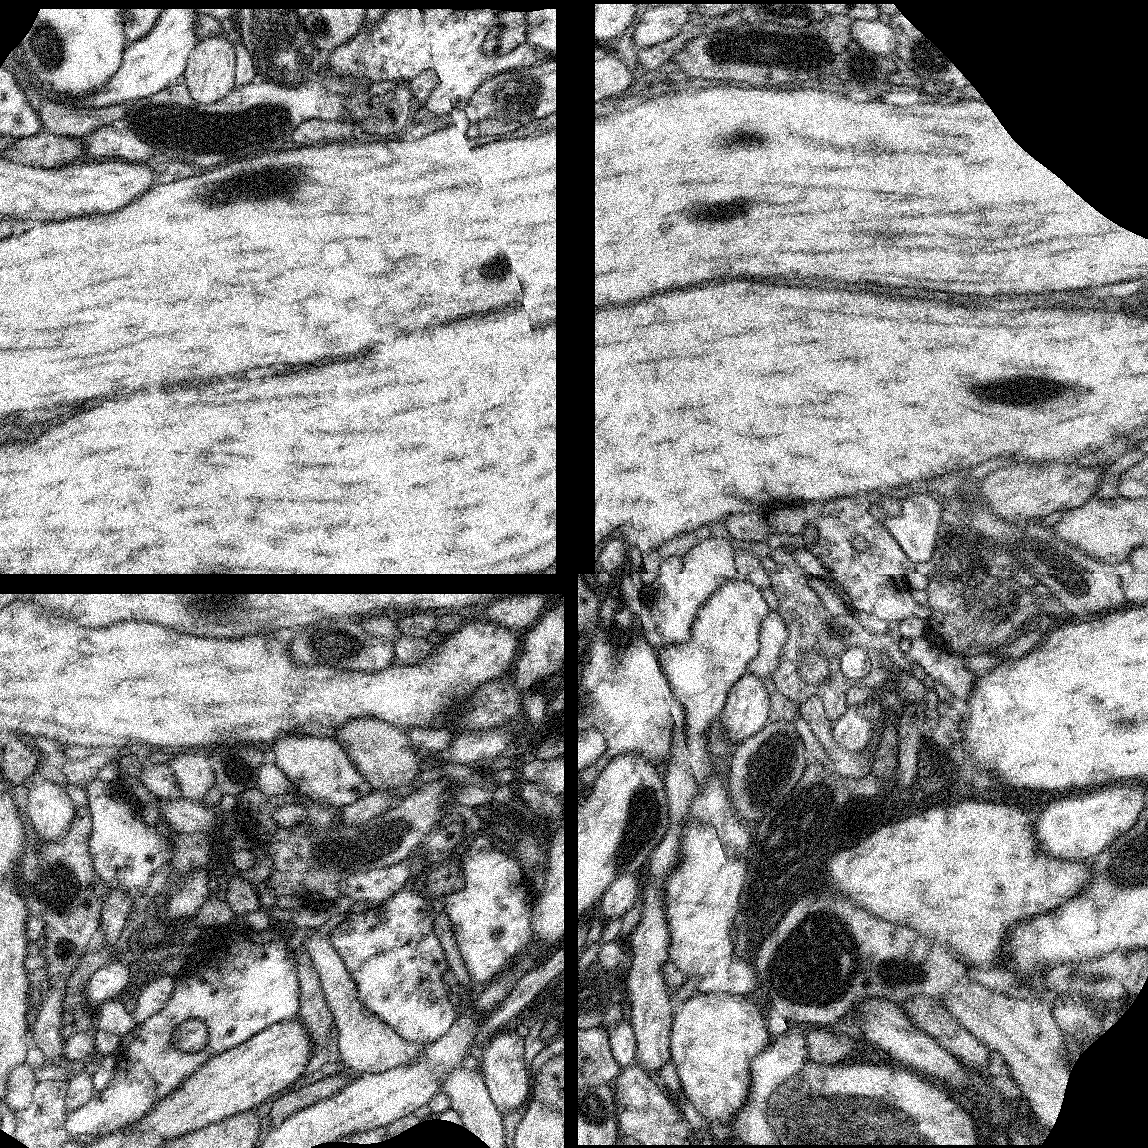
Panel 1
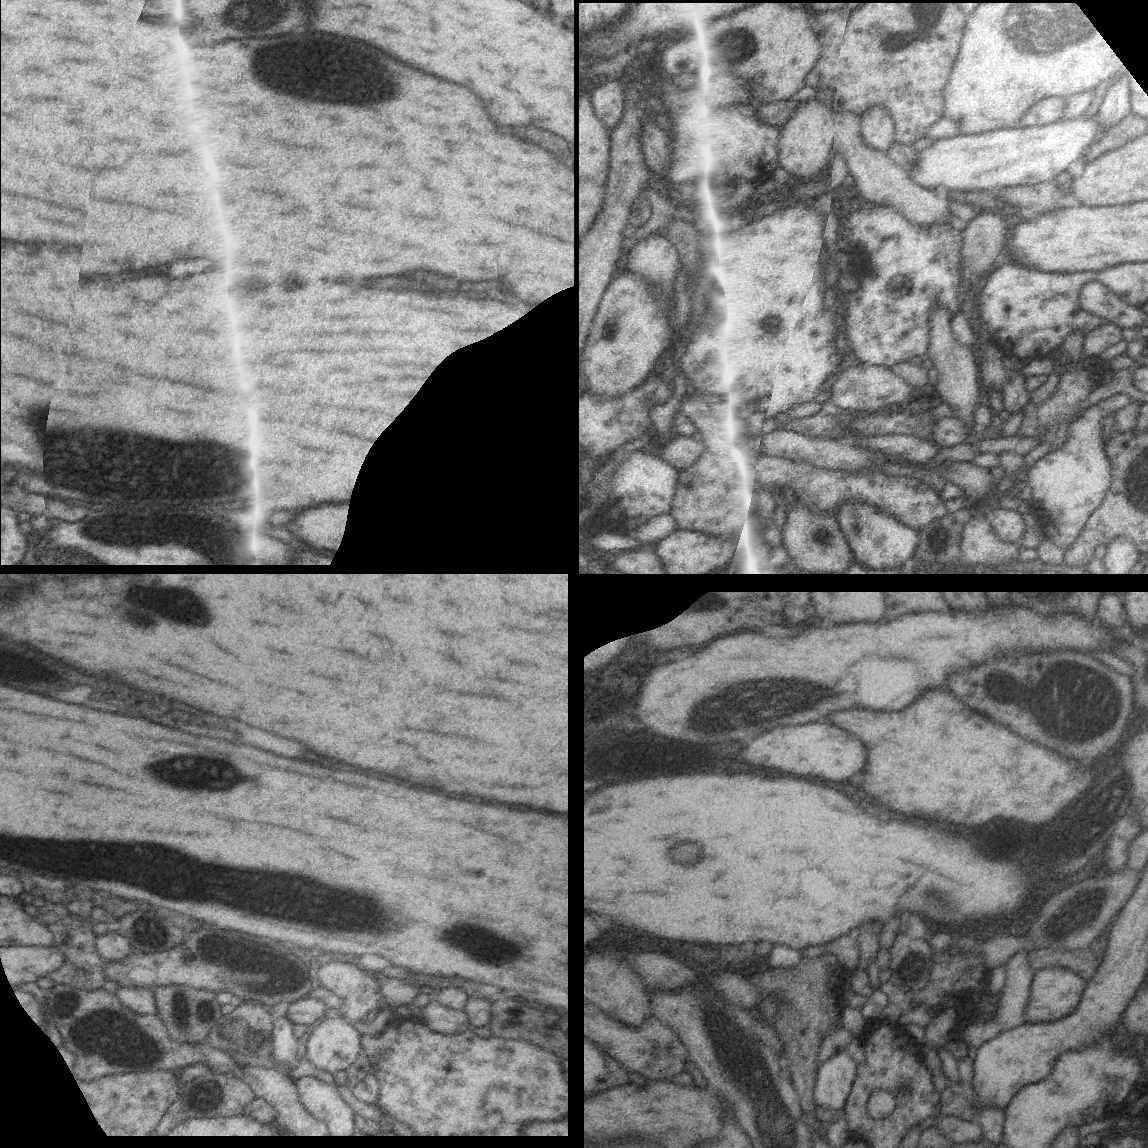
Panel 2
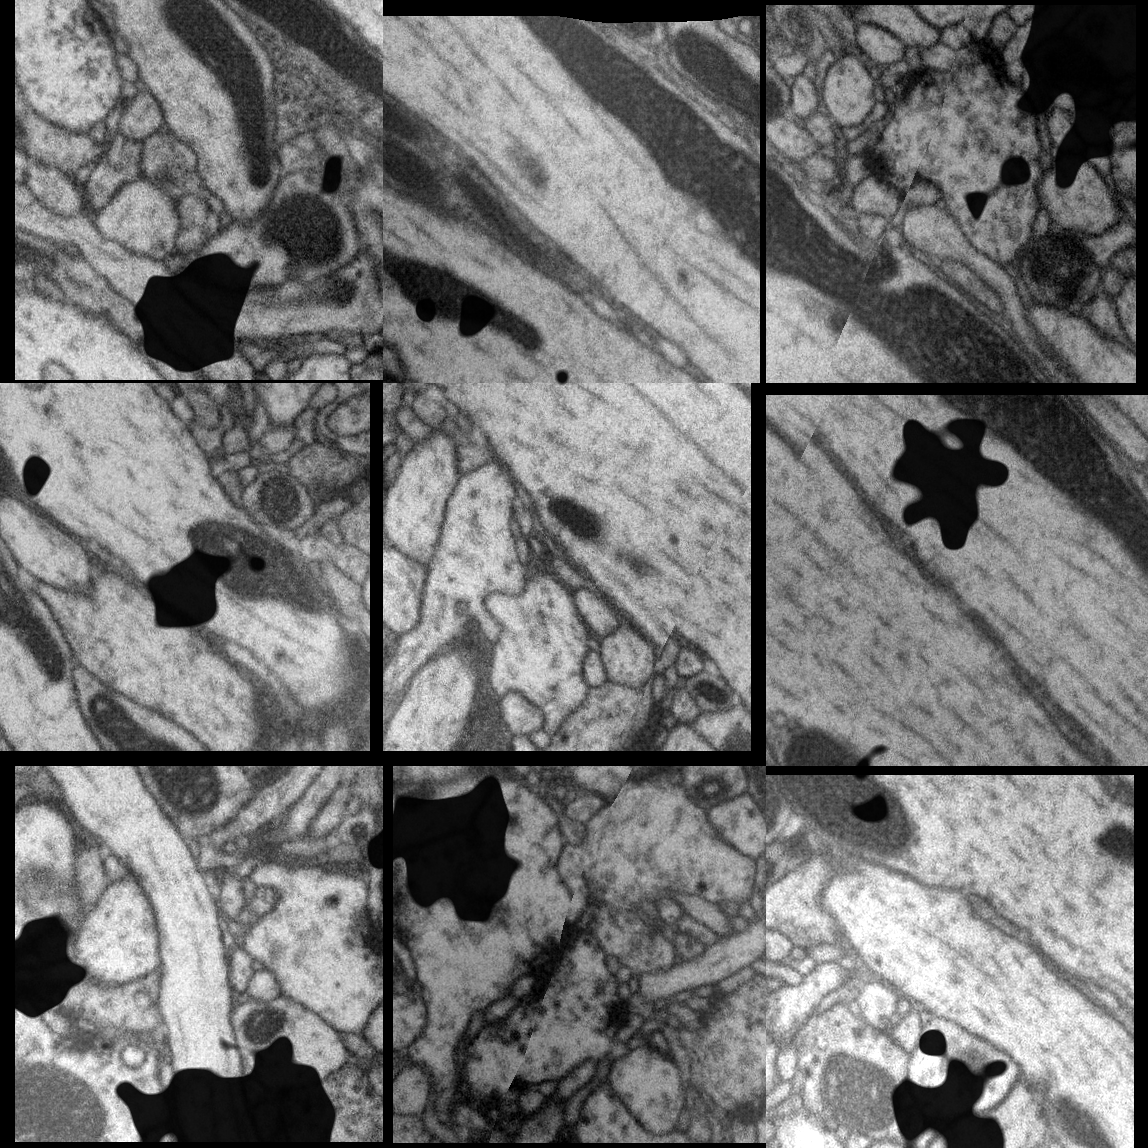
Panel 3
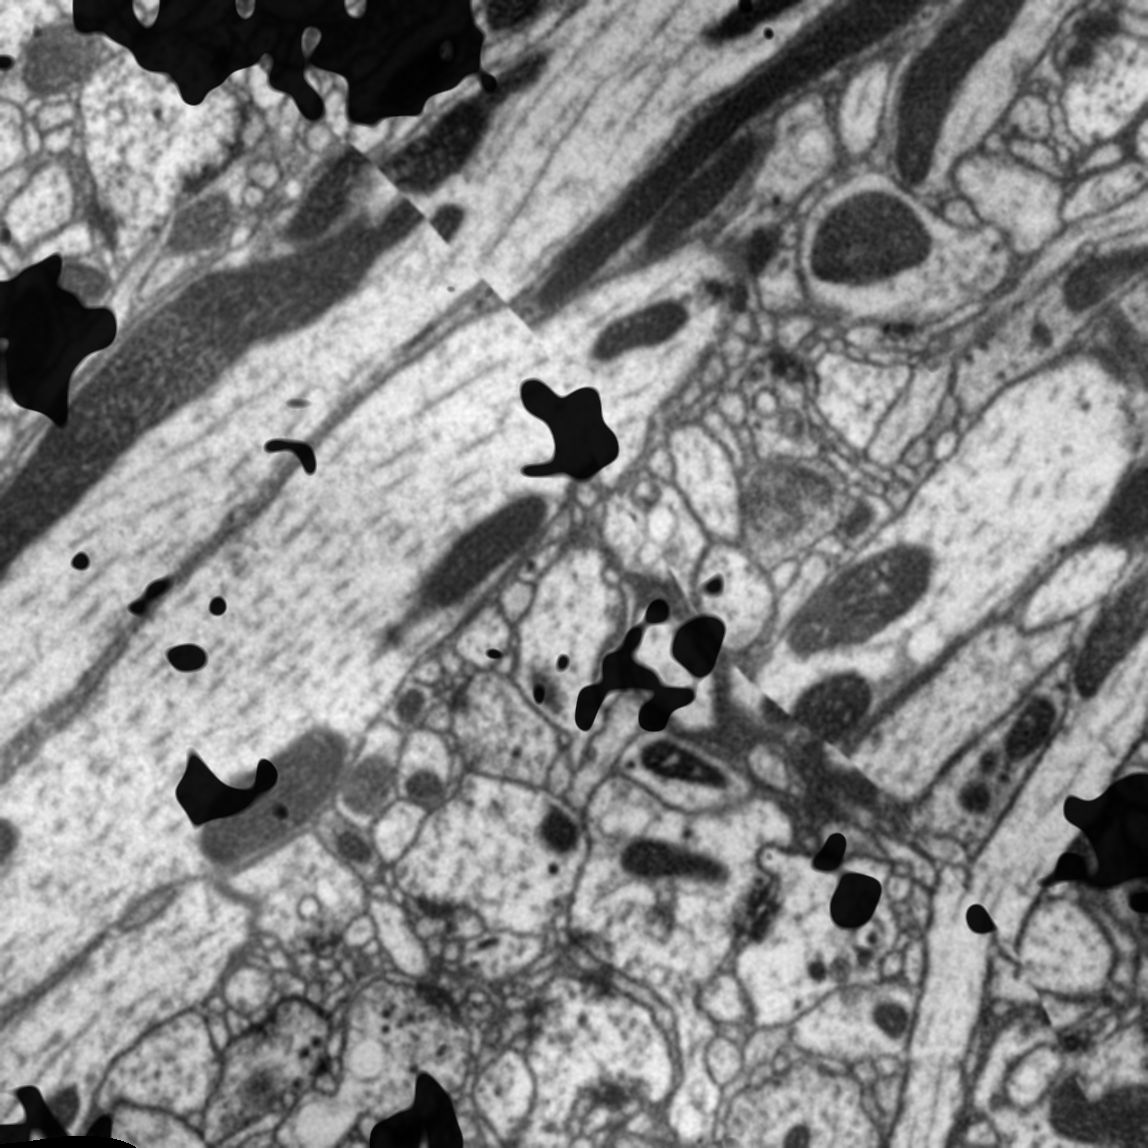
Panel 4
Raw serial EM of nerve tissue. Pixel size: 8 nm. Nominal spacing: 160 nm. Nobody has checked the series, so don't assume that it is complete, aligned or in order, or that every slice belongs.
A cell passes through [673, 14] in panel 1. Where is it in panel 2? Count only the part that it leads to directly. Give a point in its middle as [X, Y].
[308, 1010]

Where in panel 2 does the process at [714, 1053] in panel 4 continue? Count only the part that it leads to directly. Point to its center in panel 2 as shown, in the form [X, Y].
[878, 128]

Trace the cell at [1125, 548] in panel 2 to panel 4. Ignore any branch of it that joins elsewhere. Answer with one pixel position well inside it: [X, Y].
[248, 989]

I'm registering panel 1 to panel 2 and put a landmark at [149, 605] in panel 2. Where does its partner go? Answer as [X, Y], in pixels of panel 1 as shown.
[966, 404]

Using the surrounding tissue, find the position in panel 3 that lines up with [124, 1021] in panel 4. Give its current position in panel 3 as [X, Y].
[1003, 1031]

